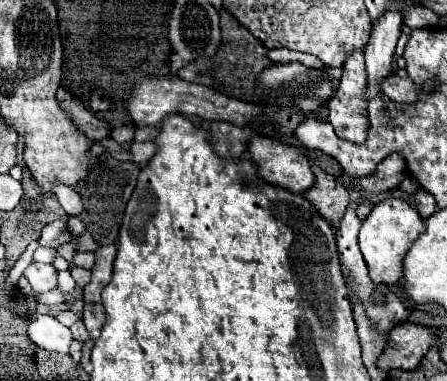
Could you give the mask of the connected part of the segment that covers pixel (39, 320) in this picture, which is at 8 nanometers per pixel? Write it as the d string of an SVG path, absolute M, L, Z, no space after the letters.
M35 313L33 317L29 317L27 335L35 345L47 351L57 351L57 353L67 353L69 345L73 343L73 335L69 327L41 313Z

